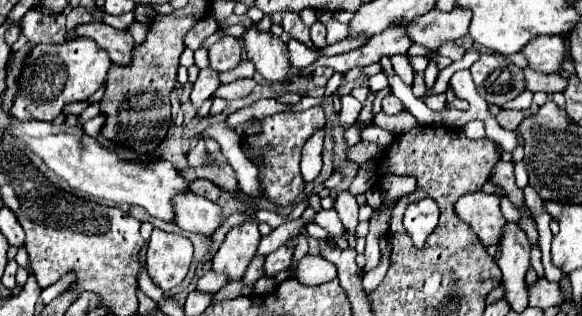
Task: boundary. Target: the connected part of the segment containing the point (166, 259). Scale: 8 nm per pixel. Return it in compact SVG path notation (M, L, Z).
M155 228L147 248L147 272L161 290L171 290L185 280L191 256L191 240Z

